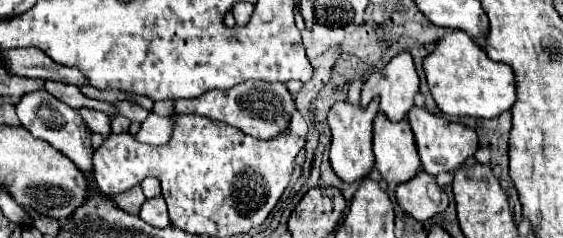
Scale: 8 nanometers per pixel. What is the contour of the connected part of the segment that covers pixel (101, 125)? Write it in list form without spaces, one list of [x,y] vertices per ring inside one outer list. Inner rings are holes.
[[[82,108],[80,114],[82,114],[82,118],[86,120],[86,124],[88,124],[88,128],[92,132],[102,134],[104,138],[108,138],[112,134],[112,130],[110,130],[110,116],[106,116],[104,112],[94,112],[94,110]]]

